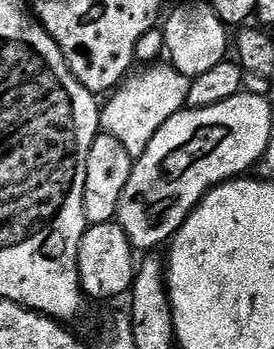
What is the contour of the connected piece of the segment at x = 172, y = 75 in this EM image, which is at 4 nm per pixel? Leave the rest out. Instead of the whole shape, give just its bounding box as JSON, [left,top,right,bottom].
[99,65,191,159]

